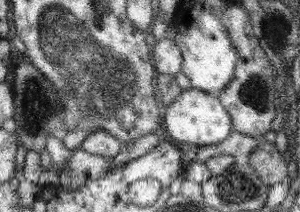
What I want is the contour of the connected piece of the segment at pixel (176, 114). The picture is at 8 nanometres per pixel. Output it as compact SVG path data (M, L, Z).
M200 89L182 90L172 104L166 106L164 116L165 137L171 142L193 145L211 145L223 141L232 131L232 119L223 107L218 94L210 94Z

